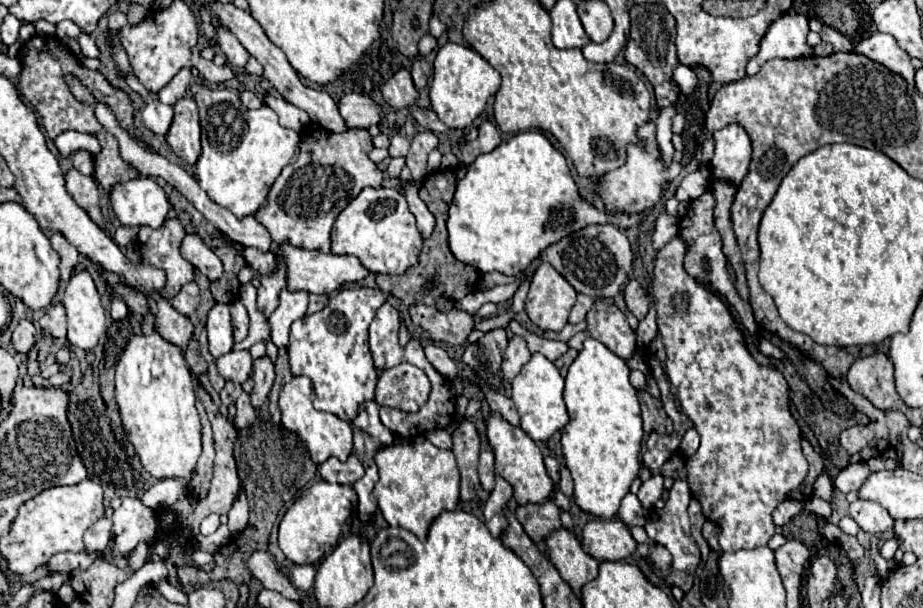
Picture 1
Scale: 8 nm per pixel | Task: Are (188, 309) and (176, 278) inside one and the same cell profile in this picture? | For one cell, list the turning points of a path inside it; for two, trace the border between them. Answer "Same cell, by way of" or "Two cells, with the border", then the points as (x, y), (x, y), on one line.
Two cells, with the border (171, 303), (171, 300), (177, 296), (185, 284), (190, 284), (194, 281)

